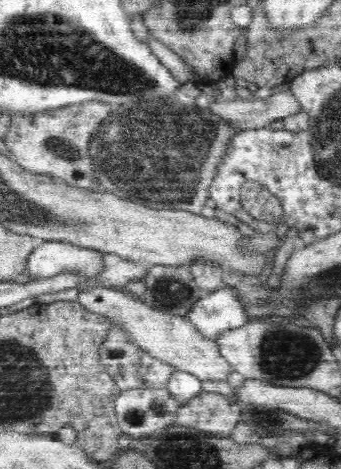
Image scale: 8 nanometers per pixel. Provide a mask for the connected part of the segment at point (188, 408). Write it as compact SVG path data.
M202 391L183 404L177 412L176 424L195 428L207 435L229 437L239 423L241 408L221 393Z

